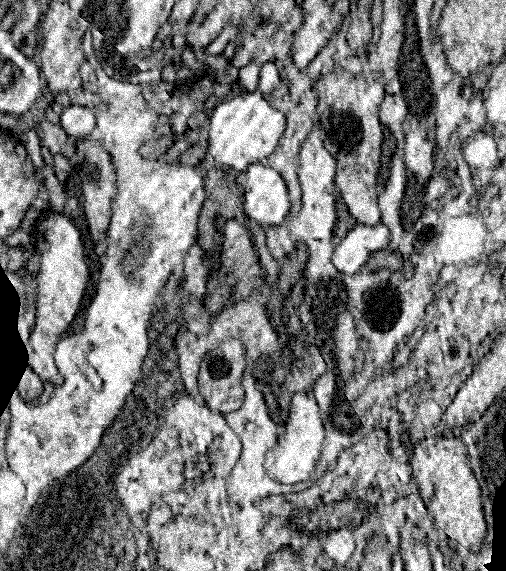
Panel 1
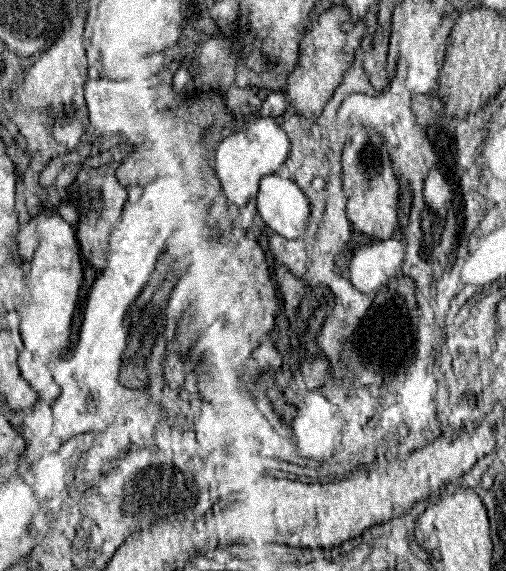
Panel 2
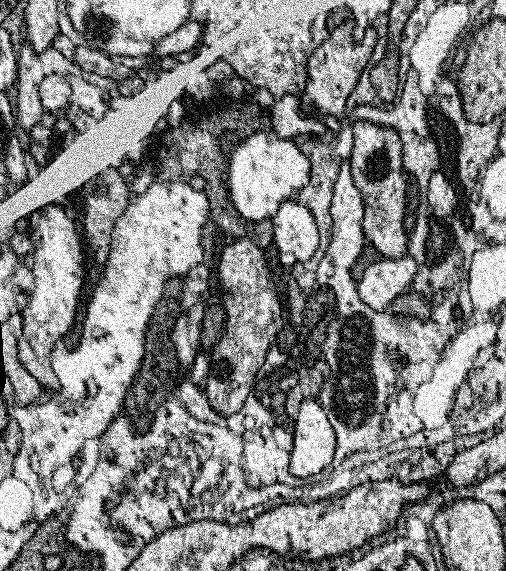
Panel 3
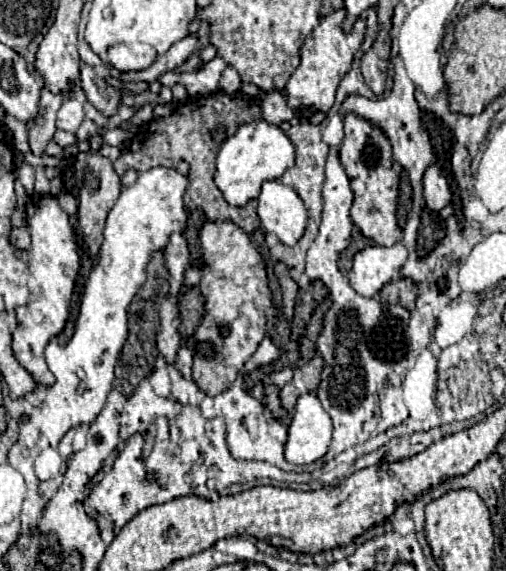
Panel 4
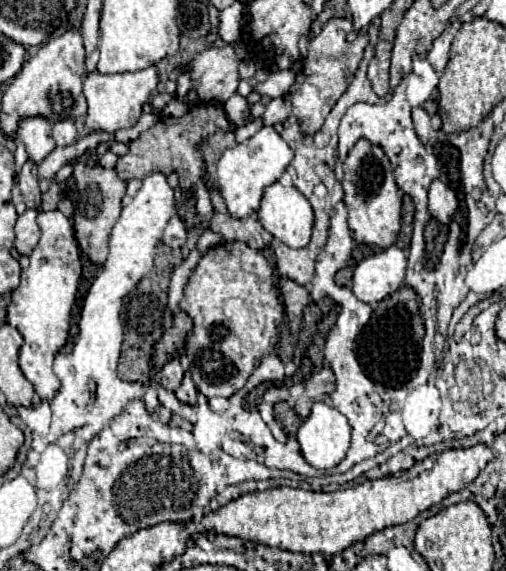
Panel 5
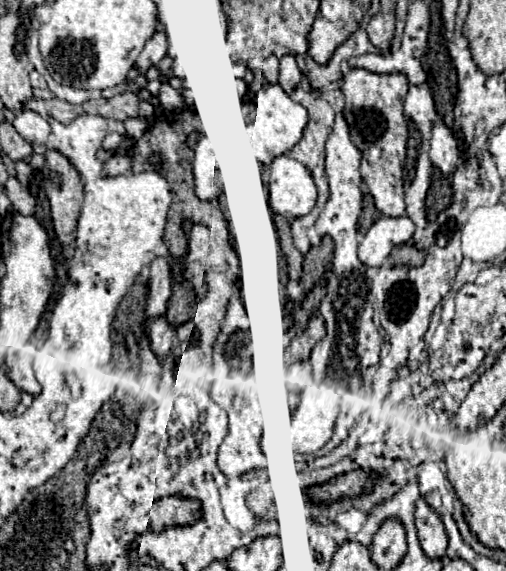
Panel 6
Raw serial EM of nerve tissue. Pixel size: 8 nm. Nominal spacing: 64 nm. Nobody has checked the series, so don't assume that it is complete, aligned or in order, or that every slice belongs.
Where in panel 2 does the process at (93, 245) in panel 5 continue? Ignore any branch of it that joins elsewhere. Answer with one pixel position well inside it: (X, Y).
(102, 199)

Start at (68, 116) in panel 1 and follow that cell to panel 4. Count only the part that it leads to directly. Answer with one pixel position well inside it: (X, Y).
(69, 118)

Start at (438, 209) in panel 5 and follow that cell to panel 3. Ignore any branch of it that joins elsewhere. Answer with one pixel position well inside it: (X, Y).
(442, 197)

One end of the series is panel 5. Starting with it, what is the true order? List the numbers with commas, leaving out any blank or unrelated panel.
5, 2, 4, 3, 6, 1

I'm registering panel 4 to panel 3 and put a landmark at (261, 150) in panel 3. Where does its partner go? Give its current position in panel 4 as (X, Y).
(248, 133)

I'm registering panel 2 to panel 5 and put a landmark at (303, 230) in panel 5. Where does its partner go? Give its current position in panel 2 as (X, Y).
(301, 222)

